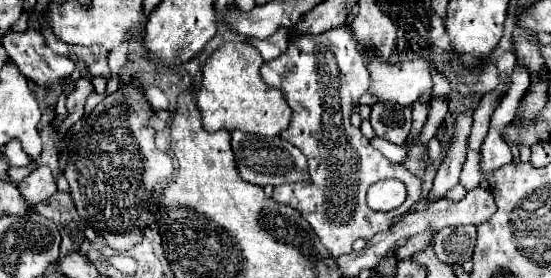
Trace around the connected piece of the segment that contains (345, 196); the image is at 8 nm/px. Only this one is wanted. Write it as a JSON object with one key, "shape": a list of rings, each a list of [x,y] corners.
{"shape":[[[332,28],[322,34],[298,34],[298,40],[290,40],[288,50],[270,62],[264,62],[260,74],[270,88],[284,94],[292,108],[288,128],[280,134],[286,142],[294,144],[308,158],[308,184],[278,186],[272,198],[278,204],[286,204],[302,214],[318,234],[326,250],[338,258],[352,252],[352,244],[358,238],[370,240],[374,234],[388,230],[402,210],[374,212],[366,204],[366,190],[382,178],[400,178],[408,190],[406,210],[420,200],[422,180],[410,174],[404,164],[392,164],[362,136],[360,128],[350,124],[350,114],[358,106],[358,100],[370,88],[370,74],[364,66],[362,52],[350,28]]]}

